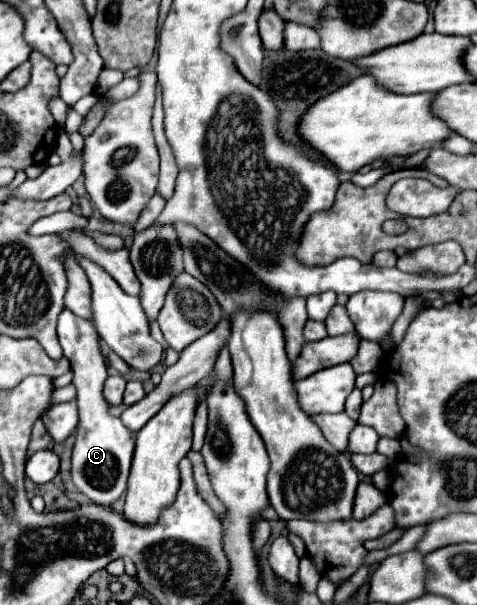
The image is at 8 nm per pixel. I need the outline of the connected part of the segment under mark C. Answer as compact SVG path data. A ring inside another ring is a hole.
M65 309L59 315L57 323L59 343L63 347L63 355L69 359L71 369L75 373L73 385L77 387L77 405L79 405L79 427L77 441L73 447L73 465L71 477L75 487L87 495L97 505L113 505L127 489L127 477L131 469L131 459L135 451L135 433L123 425L119 417L113 417L107 409L107 401L103 397L103 383L107 379L105 357L99 349L99 337L93 321L81 319Z

